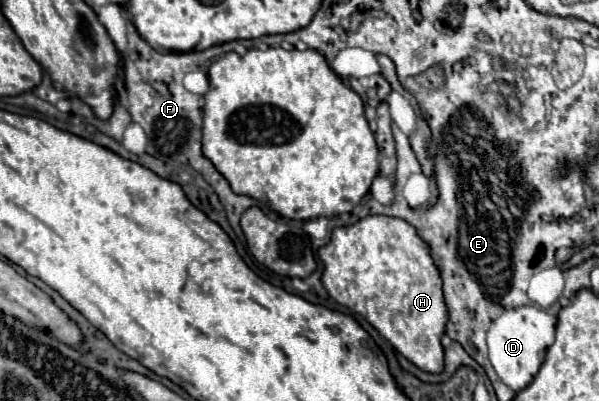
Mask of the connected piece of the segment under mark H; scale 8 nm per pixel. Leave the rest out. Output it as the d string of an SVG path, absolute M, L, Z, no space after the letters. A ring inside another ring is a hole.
M369 215L355 225L335 227L331 241L319 249L325 265L323 285L329 295L363 315L403 357L429 373L443 371L441 337L449 313L441 291L441 273L429 245L403 219Z

